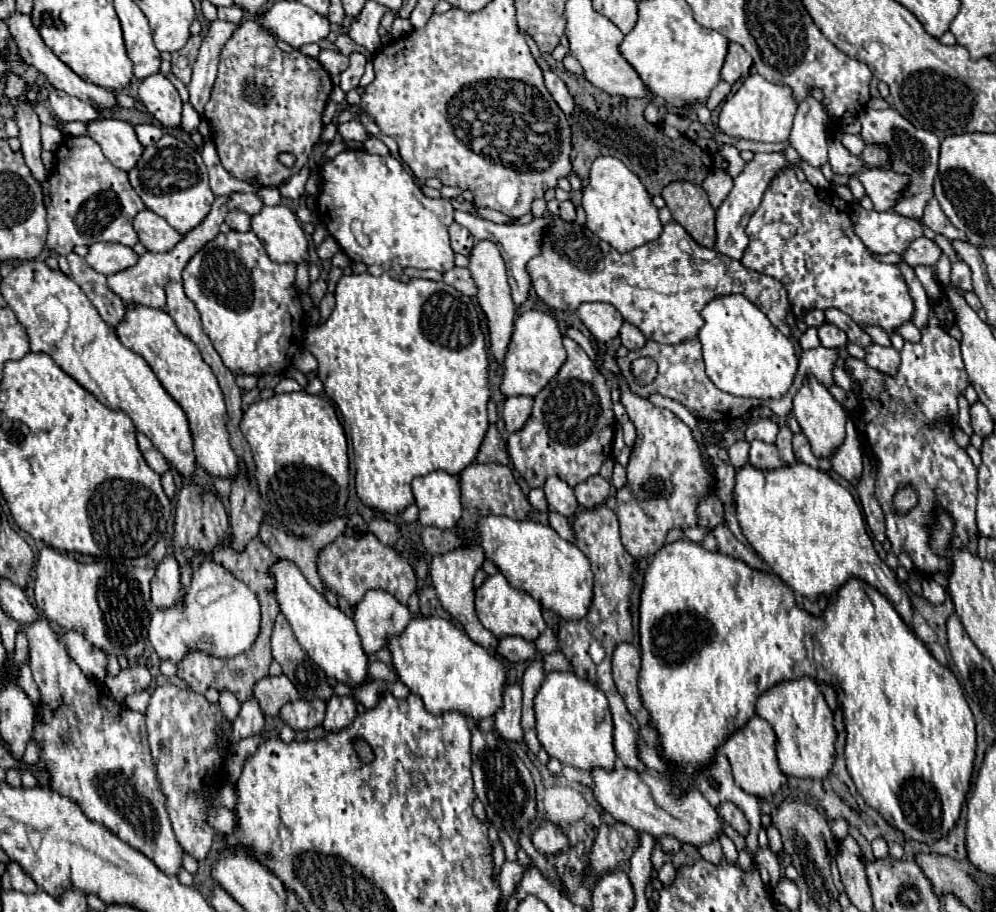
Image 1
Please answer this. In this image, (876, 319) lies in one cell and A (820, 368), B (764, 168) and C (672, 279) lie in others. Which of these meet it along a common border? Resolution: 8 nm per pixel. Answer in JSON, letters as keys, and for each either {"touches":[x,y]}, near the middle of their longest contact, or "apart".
{"A":"apart","B":{"touches":[748,221]},"C":{"touches":[767,275]}}

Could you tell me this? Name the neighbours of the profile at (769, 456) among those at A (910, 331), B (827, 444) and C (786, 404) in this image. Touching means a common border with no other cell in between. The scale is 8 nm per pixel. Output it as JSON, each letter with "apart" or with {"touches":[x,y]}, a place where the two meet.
{"A":"apart","B":"apart","C":"apart"}

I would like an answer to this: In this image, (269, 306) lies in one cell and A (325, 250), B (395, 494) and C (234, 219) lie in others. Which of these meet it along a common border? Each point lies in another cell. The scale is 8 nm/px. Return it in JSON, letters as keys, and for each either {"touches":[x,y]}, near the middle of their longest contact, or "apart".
{"A":"apart","B":{"touches":[303,337]},"C":{"touches":[240,231]}}

